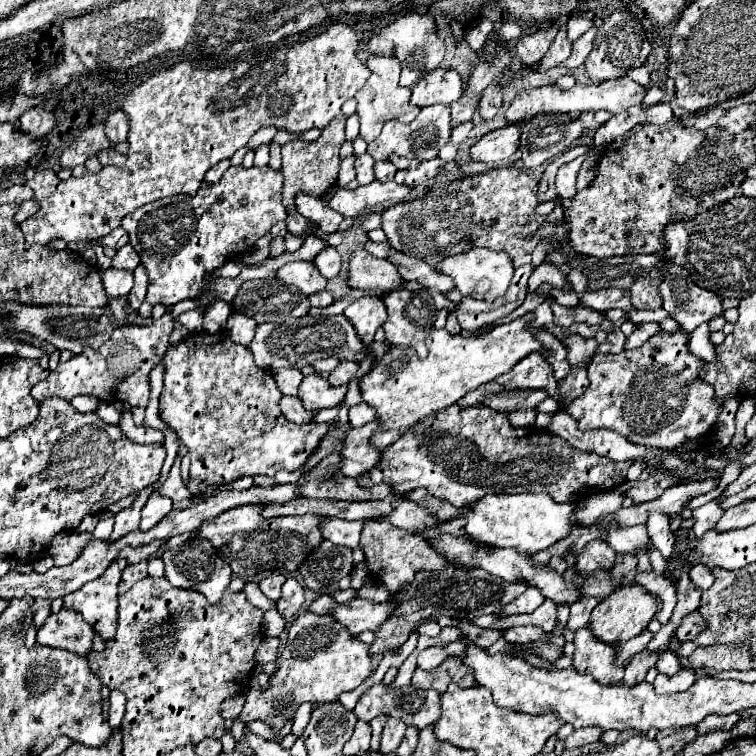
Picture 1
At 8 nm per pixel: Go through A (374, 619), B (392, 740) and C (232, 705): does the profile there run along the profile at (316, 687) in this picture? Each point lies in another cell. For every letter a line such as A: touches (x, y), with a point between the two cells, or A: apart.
A: touches (344, 625)
B: apart
C: touches (244, 704)

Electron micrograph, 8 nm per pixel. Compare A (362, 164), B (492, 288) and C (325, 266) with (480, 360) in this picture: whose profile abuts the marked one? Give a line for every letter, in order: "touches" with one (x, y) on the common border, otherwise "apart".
A: apart
B: apart
C: apart

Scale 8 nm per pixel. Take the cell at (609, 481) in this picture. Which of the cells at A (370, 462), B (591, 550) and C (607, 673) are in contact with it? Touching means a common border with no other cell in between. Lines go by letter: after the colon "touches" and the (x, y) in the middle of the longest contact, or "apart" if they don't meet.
A: touches (374, 468)
B: apart
C: apart

